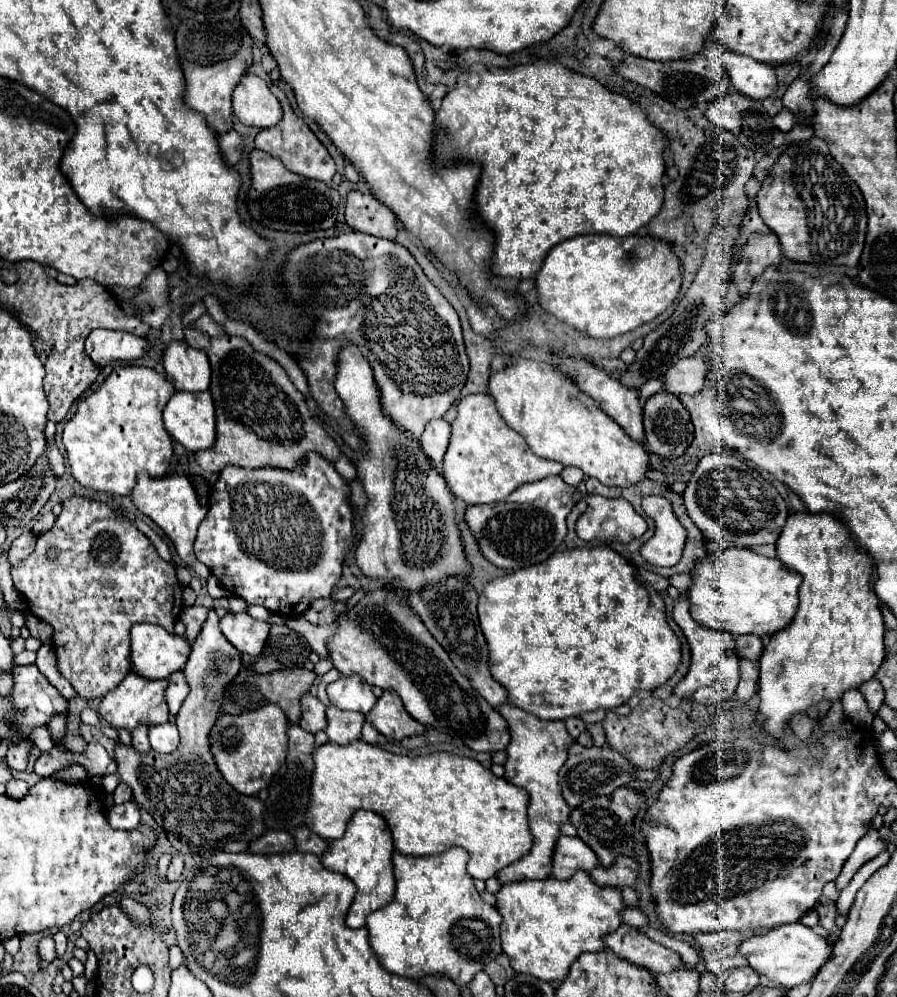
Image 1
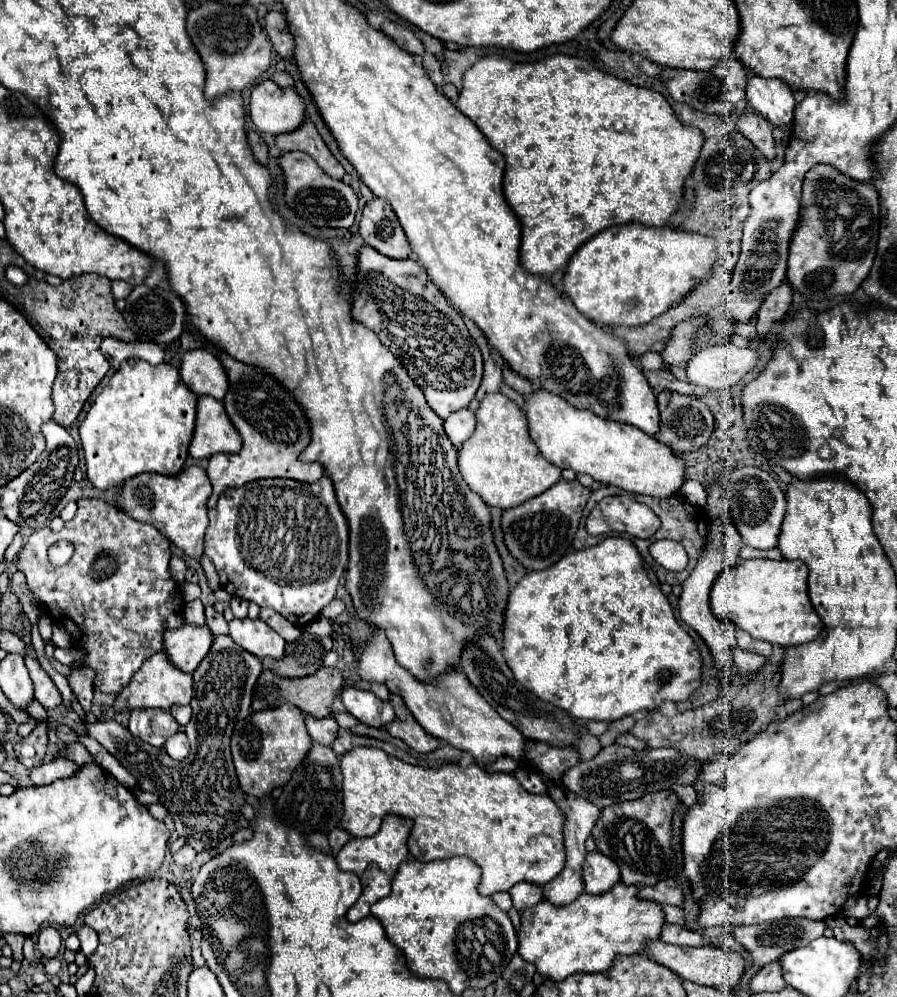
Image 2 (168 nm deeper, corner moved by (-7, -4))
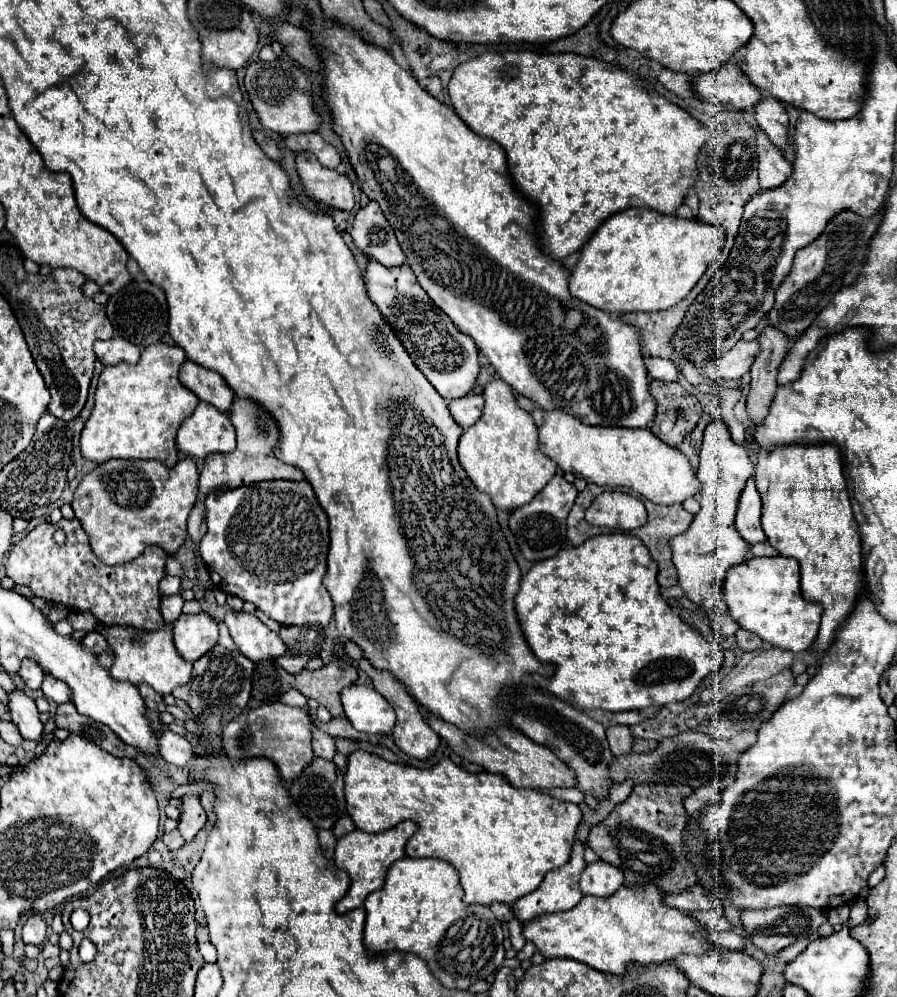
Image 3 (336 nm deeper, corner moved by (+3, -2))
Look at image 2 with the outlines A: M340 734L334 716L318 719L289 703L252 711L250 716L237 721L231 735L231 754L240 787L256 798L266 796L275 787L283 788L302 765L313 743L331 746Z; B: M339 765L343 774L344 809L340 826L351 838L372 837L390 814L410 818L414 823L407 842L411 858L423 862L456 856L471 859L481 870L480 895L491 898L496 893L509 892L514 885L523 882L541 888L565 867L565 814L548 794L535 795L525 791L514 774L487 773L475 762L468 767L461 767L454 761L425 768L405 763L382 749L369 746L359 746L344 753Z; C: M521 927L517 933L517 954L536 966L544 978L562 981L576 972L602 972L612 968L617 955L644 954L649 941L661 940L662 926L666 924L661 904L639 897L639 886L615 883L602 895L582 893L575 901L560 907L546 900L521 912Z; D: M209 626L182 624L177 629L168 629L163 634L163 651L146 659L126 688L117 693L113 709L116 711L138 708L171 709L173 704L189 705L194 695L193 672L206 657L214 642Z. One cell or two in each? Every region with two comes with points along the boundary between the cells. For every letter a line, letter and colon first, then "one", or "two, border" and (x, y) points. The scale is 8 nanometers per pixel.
A: two, border (305, 714), (304, 724), (313, 742)
B: one
C: one
D: two, border (162, 651), (179, 669), (192, 673)

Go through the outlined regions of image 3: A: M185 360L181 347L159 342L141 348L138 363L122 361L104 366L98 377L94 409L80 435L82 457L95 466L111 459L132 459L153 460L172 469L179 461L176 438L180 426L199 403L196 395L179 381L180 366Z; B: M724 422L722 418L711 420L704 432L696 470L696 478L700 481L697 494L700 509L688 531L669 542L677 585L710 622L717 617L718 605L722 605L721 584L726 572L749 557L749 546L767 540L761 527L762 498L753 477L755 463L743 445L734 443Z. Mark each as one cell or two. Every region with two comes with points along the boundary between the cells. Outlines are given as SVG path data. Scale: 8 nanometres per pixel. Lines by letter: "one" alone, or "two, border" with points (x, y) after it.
A: one
B: two, border (752, 476), (743, 484), (739, 492), (734, 516), (734, 525), (738, 534), (749, 545)

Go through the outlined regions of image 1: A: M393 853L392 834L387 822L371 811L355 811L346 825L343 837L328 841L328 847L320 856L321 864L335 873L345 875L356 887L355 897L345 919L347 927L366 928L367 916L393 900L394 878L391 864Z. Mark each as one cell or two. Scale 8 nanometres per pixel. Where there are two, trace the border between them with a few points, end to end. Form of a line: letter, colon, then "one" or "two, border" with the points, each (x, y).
A: one

